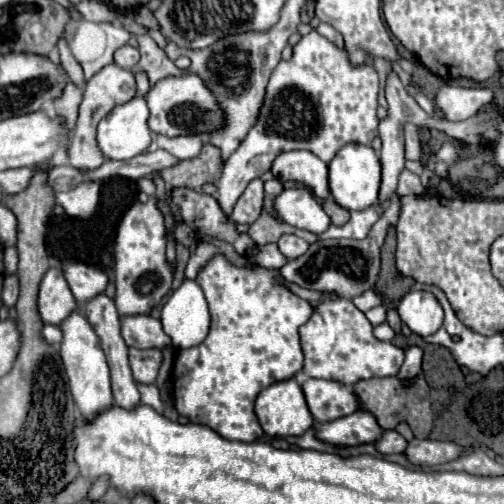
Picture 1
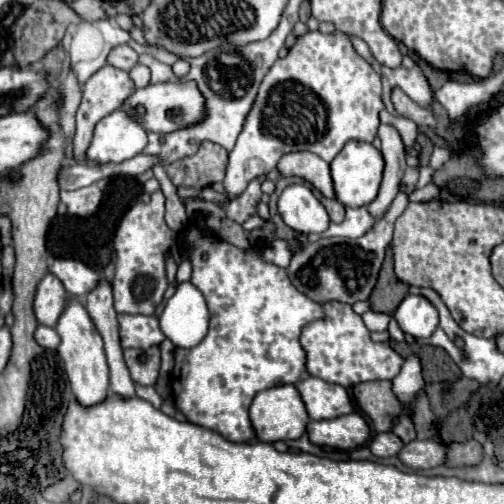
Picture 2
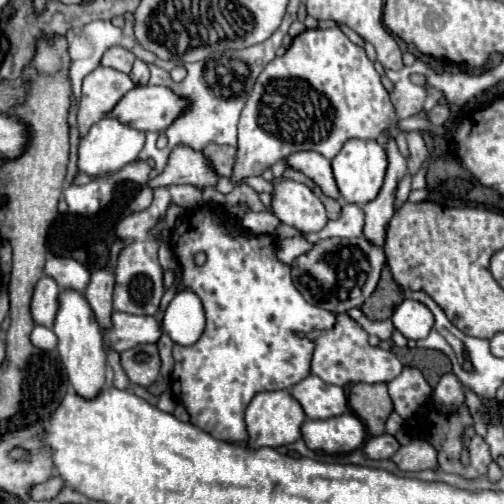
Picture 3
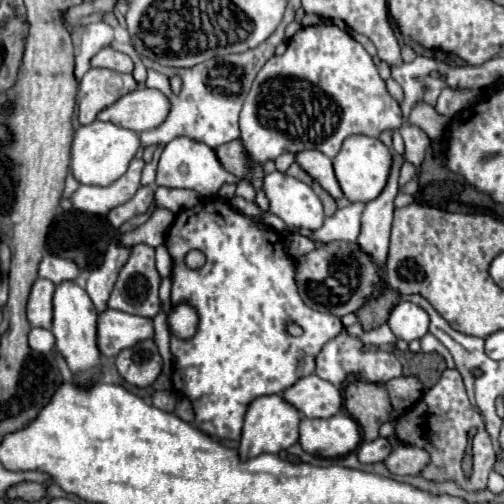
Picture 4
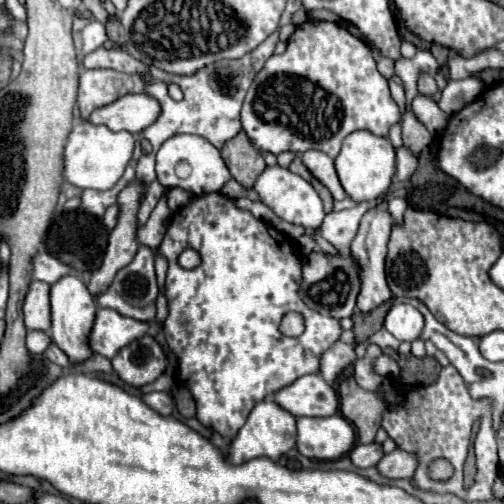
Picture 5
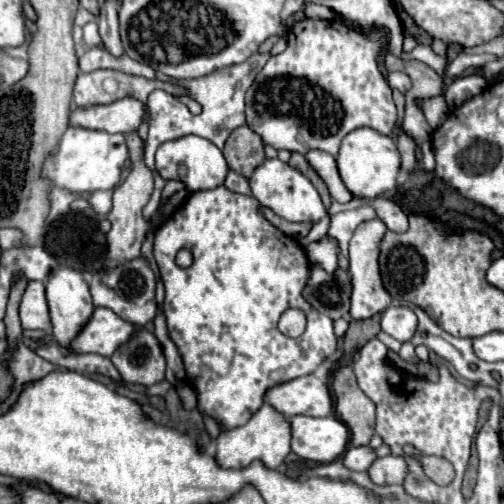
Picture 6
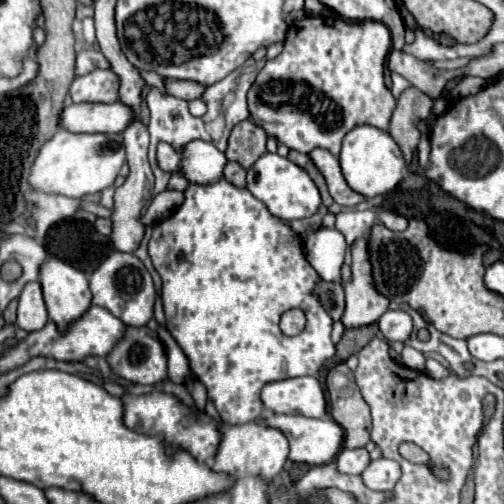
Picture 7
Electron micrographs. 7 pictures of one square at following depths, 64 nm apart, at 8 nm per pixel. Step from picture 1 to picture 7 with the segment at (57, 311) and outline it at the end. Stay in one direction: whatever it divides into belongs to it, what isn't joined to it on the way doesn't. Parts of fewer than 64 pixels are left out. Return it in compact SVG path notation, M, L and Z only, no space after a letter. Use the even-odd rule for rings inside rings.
M28 282L20 294L16 326L26 332L34 332L44 328L46 322L48 322L48 312L42 298L42 288L38 282Z

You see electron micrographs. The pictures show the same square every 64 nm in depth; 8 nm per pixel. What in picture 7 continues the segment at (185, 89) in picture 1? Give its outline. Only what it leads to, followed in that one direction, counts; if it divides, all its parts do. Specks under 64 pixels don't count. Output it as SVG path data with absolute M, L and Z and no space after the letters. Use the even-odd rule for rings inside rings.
M72 104L62 112L60 126L70 132L106 132L120 134L132 124L136 112L122 104Z

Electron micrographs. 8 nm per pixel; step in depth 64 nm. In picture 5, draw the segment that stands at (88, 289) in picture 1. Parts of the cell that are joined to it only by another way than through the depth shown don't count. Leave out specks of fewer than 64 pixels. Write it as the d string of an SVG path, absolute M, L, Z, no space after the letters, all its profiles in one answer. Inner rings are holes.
M38 252L36 258L34 258L34 280L42 280L42 282L48 282L48 284L54 284L58 282L62 276L70 274L72 268L64 262L60 262L58 258L50 256L48 252Z

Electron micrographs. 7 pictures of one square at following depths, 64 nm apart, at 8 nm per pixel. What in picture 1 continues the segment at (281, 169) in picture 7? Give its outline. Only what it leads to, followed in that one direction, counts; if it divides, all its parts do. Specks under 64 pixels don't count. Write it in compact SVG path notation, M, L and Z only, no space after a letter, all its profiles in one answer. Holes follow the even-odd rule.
M306 188L284 190L274 198L274 208L280 214L280 218L294 228L322 234L330 226L328 214Z

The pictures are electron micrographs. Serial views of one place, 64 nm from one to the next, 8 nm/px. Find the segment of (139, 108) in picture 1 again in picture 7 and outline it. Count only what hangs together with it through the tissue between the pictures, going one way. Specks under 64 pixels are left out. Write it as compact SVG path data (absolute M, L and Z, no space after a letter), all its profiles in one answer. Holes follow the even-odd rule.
M58 130L56 136L38 152L30 172L30 186L36 192L84 198L112 186L124 162L126 154L120 134L74 134L68 130Z

